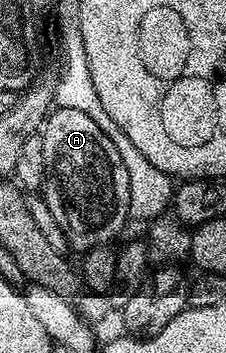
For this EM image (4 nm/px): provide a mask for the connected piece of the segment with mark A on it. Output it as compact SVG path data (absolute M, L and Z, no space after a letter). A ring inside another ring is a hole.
M56 108L44 119L42 127L44 139L44 164L50 175L50 182L60 189L64 197L64 207L58 210L58 219L63 227L64 236L68 245L74 251L87 252L96 247L107 247L112 237L124 226L124 221L129 221L128 205L130 204L130 178L126 176L126 164L122 164L122 156L118 156L118 148L86 116L86 112L78 112L74 108Z

